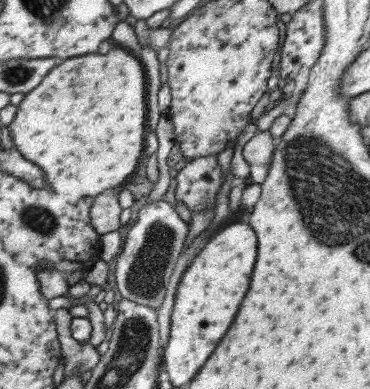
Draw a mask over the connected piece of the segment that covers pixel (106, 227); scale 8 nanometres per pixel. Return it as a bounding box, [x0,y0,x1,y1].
[90,193,122,236]

